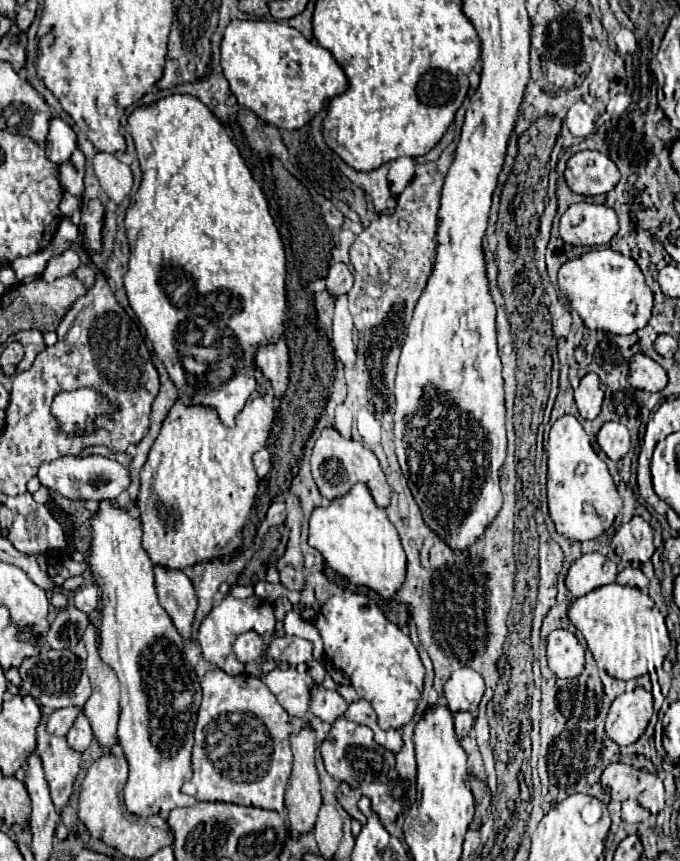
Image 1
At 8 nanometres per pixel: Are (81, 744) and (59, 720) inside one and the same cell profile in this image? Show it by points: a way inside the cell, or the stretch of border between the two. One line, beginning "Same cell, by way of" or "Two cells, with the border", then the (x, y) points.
Two cells, with the border (66, 737), (68, 731), (71, 729), (71, 726), (73, 726), (73, 724), (75, 723), (77, 716), (82, 711)

